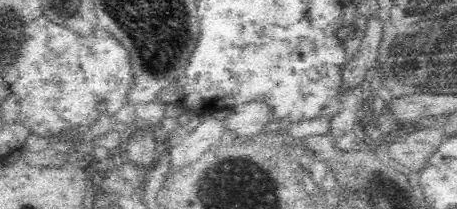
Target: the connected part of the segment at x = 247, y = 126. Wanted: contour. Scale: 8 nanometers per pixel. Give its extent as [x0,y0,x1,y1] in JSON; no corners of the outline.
[225,99,275,136]

